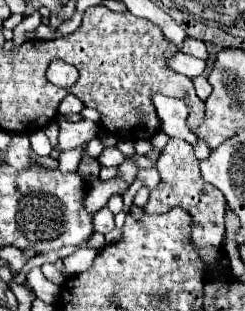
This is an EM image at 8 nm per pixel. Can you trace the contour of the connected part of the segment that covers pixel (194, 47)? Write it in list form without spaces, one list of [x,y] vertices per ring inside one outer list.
[[[186,36],[186,42],[182,46],[182,52],[184,54],[190,54],[190,56],[196,56],[196,58],[202,58],[202,60],[208,58],[208,52],[206,52],[204,42],[202,40],[196,40],[196,38],[190,38],[190,36]]]

